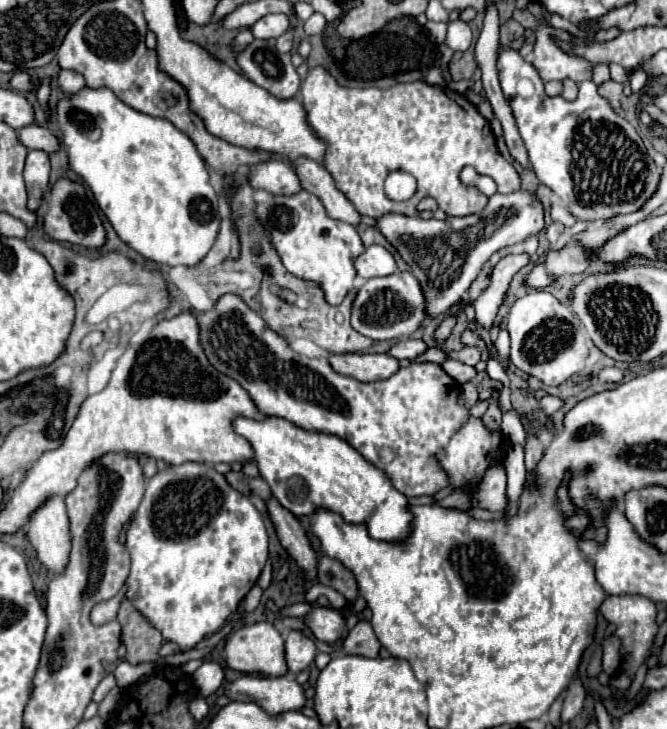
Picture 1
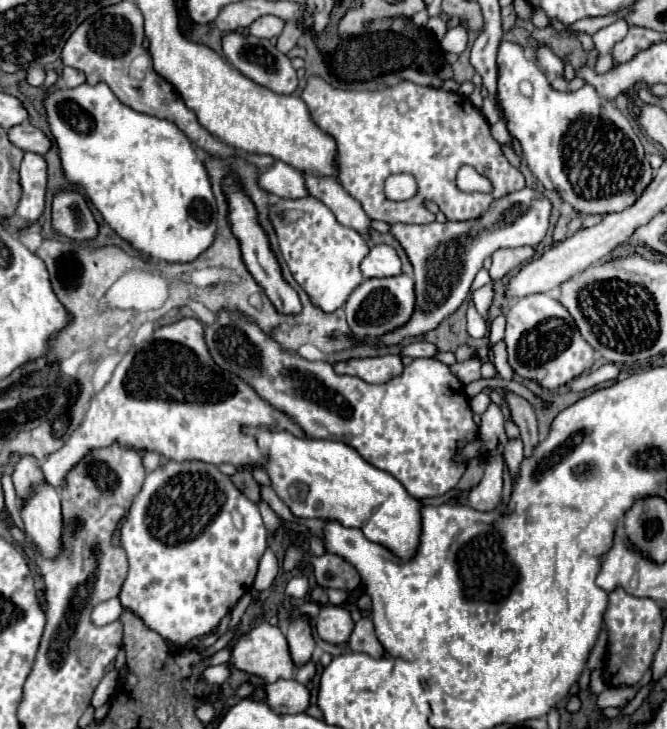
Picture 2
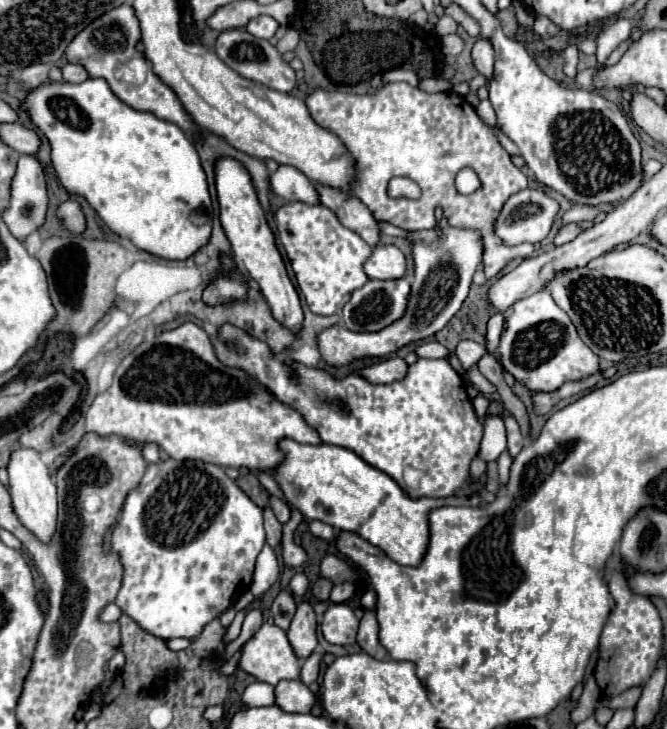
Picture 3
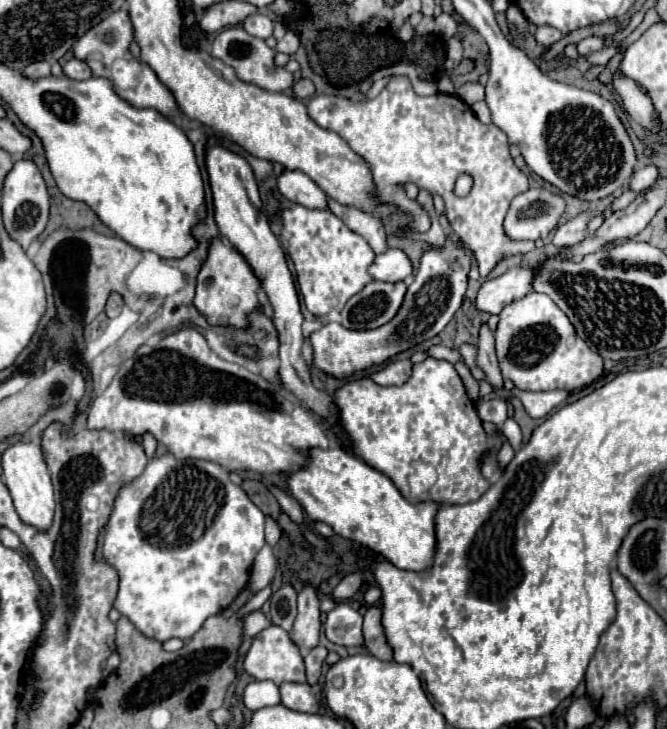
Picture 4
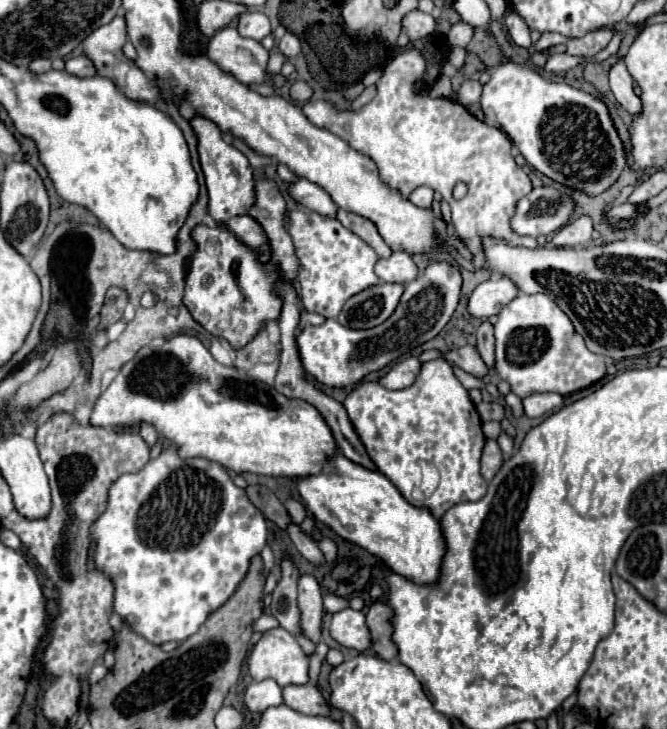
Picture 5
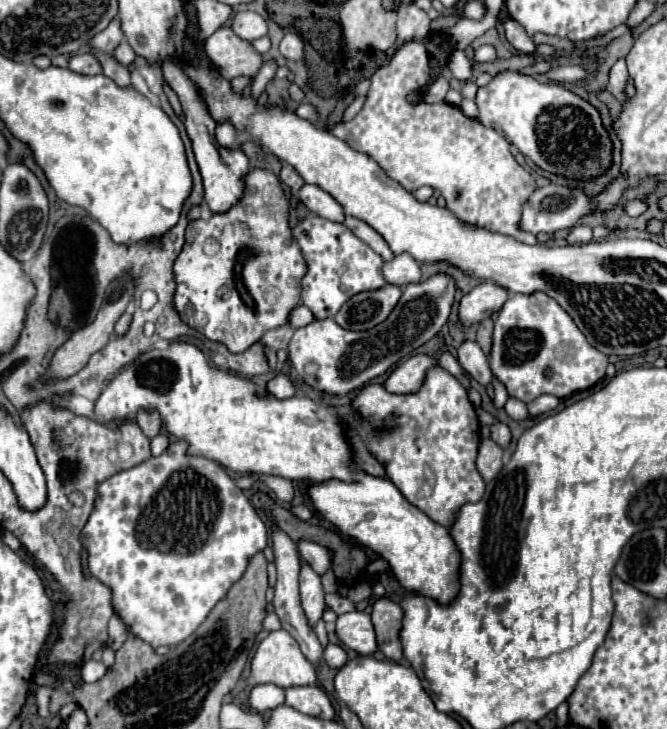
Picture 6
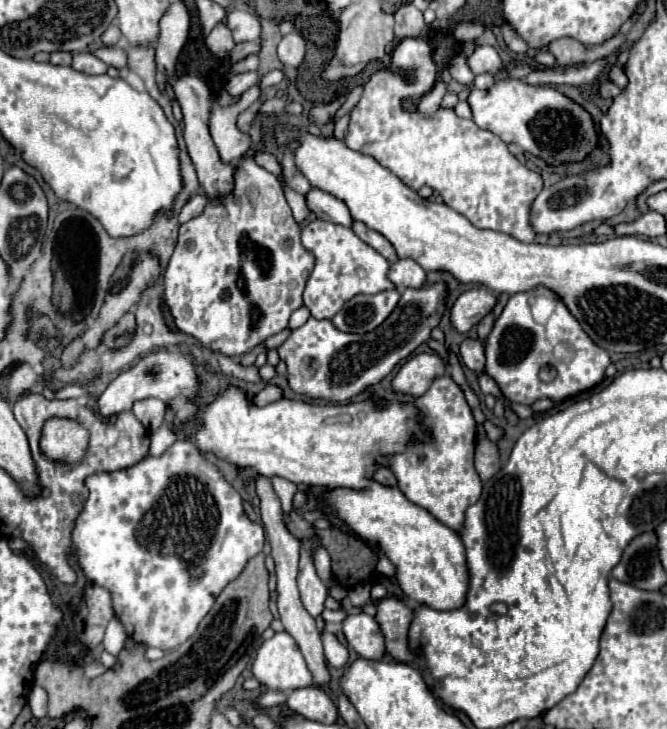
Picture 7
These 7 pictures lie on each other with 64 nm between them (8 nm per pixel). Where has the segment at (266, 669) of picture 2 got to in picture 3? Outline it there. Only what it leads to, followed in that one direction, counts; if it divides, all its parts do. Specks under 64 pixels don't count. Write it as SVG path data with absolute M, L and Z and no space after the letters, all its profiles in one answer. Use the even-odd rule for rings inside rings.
M264 622L242 646L238 666L272 686L280 680L298 680L300 674L300 660L296 658L286 632L268 622Z

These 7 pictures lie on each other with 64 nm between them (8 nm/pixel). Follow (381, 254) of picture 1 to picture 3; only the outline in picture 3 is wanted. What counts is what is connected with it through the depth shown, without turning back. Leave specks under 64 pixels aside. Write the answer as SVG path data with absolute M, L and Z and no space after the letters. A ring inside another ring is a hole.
M376 246L372 256L364 262L364 272L368 278L390 280L406 276L404 254L396 246Z

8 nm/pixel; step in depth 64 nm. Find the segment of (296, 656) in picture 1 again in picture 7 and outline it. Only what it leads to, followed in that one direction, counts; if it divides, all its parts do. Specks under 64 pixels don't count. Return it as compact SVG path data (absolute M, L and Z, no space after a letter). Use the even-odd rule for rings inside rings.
M318 540L312 542L302 542L302 550L300 550L300 574L298 574L298 590L300 590L300 598L304 608L308 610L308 614L312 618L318 618L324 610L324 600L328 596L328 590L324 586L324 582L318 578L316 570L314 570L314 562L310 556L310 550L320 546Z

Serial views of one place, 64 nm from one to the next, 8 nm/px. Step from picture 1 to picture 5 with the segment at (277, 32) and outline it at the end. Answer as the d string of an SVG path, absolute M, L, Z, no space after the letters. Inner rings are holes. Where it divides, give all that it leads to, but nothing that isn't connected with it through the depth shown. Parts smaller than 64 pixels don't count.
M246 12L238 20L238 32L242 36L262 40L272 32L272 26L270 26L270 20L268 20L266 14L262 14L262 12Z

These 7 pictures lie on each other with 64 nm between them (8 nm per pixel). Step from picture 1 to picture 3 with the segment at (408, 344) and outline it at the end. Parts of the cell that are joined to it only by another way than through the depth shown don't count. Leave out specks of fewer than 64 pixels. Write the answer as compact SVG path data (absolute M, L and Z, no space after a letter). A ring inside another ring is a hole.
M426 342L414 350L420 358L446 358L450 352L438 342Z

